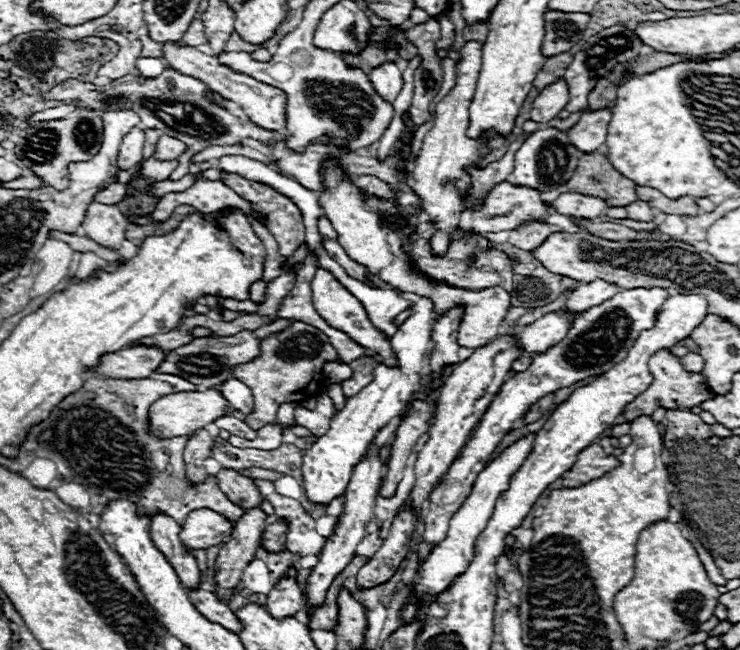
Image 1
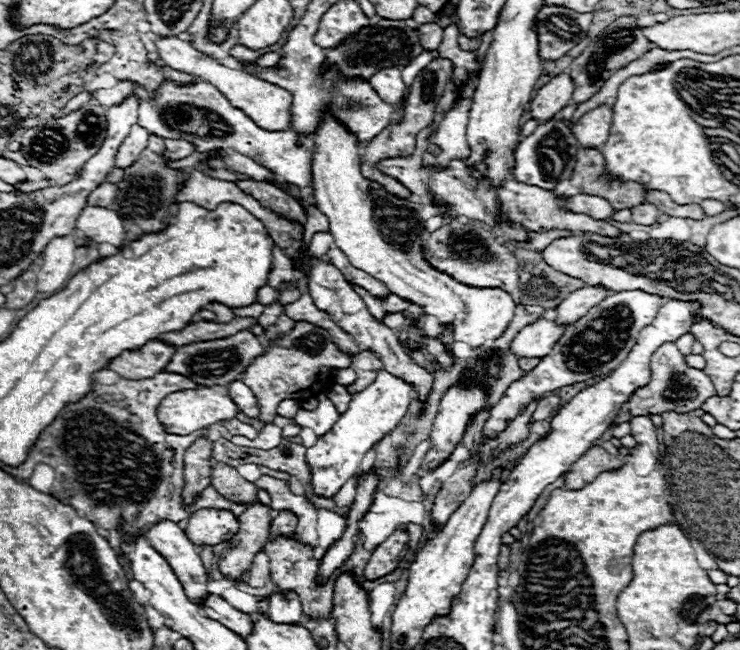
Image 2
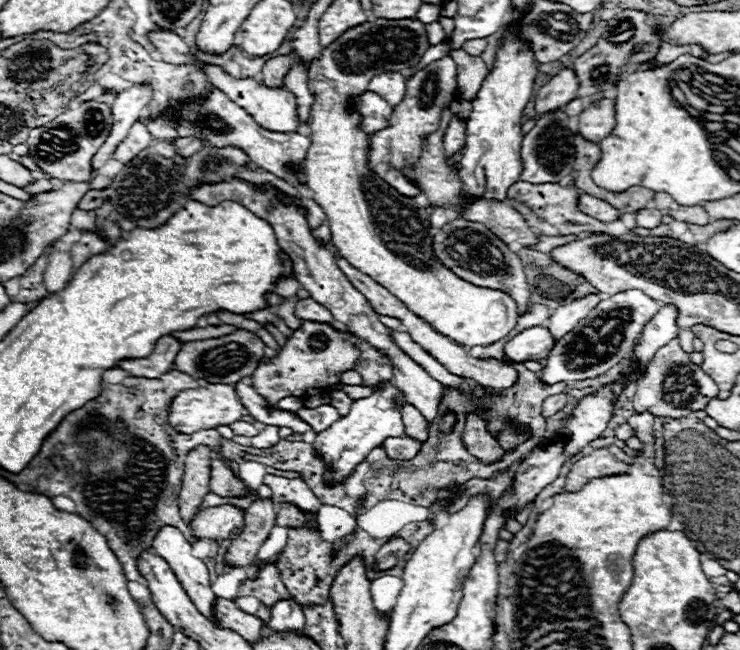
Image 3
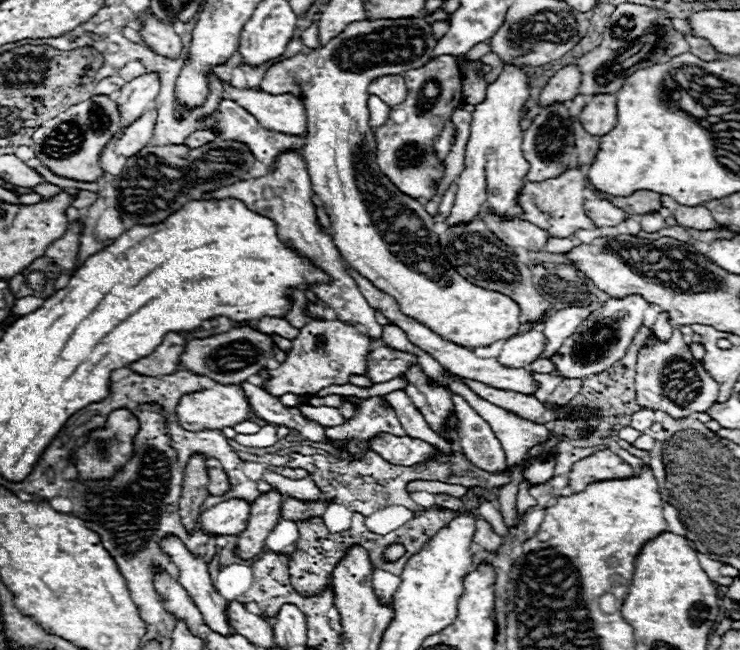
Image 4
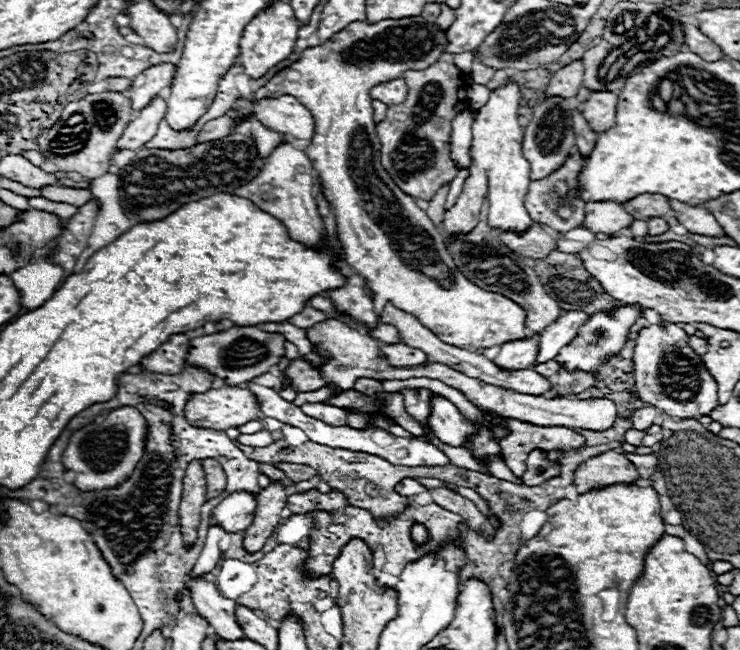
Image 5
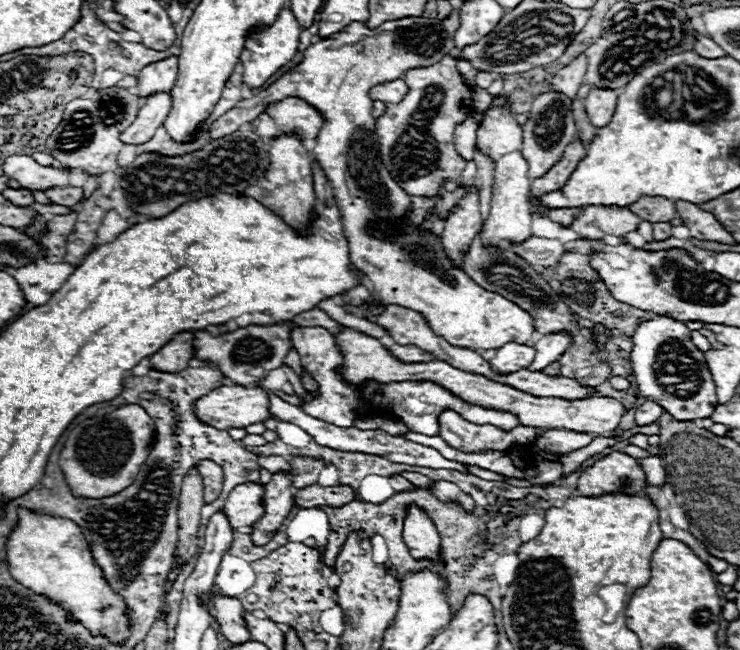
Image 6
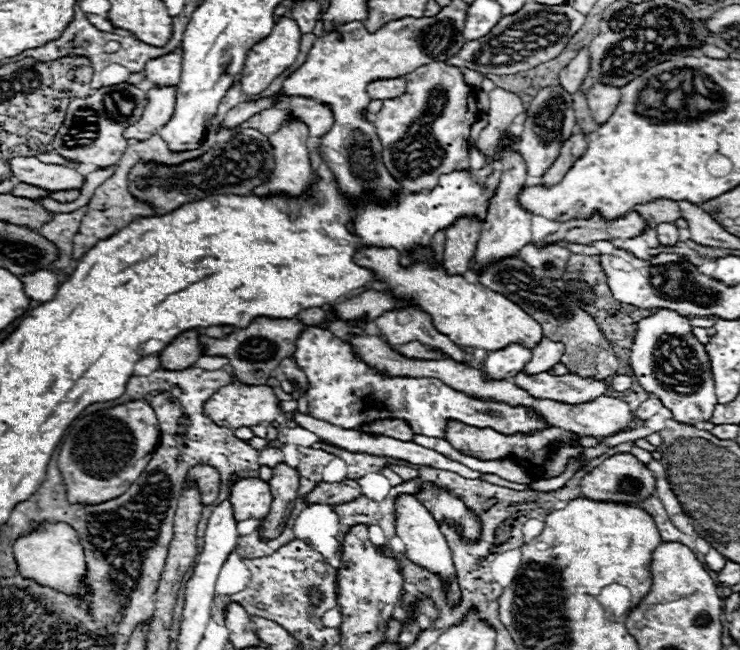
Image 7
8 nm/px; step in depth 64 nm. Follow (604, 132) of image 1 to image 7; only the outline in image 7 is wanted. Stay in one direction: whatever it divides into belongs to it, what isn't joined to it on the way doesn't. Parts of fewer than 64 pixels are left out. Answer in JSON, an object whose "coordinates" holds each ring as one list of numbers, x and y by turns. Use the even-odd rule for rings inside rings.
{"coordinates":[[598,82,588,90,586,98,588,98,590,112,594,114,594,120,604,124,612,116,612,112,616,110,616,106,620,104,620,90]]}

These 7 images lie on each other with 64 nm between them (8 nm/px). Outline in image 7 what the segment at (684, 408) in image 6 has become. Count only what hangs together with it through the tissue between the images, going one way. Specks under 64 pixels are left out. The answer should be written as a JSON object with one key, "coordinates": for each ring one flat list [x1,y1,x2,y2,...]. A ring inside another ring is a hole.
{"coordinates":[[658,308,652,316,642,318,632,344,630,366,640,386,660,398,662,404,672,410,676,422,696,424,712,418,714,406,718,404,714,394,712,366,704,344,692,334,690,318,664,308]]}

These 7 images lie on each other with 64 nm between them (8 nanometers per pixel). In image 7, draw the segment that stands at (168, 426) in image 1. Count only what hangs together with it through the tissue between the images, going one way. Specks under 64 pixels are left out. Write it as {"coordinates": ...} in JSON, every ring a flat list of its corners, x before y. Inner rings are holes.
{"coordinates":[[228,384,206,404,206,414,220,426,236,430,240,426,272,424,282,416,282,406,274,390,266,384]]}

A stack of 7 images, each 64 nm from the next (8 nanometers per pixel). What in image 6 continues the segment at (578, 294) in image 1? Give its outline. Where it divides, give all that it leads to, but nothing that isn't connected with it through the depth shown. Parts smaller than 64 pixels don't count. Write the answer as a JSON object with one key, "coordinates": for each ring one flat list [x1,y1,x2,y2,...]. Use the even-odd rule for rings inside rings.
{"coordinates":[[546,334,540,336,540,340,534,344,536,356,534,362,528,366,528,370,544,370,552,362,556,362,564,350,570,346,570,336,568,334]]}

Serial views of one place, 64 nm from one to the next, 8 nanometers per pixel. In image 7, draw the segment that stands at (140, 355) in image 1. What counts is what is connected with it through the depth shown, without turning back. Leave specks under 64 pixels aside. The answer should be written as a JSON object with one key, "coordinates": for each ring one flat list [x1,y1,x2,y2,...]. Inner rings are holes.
{"coordinates":[[190,330,186,334,180,334,174,342,170,342,170,346,162,350,160,360,162,360,162,368,182,370,192,366,202,354,204,348,198,342,198,330]]}

